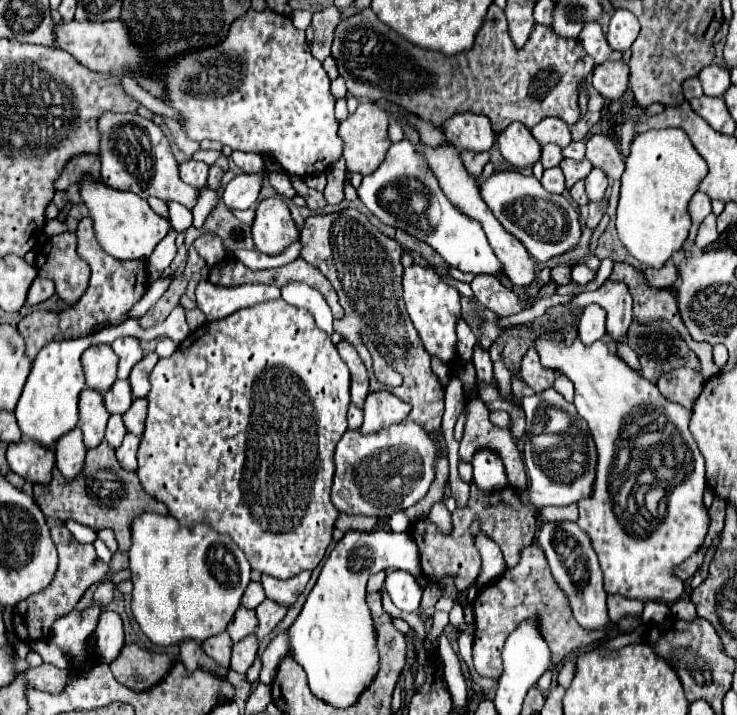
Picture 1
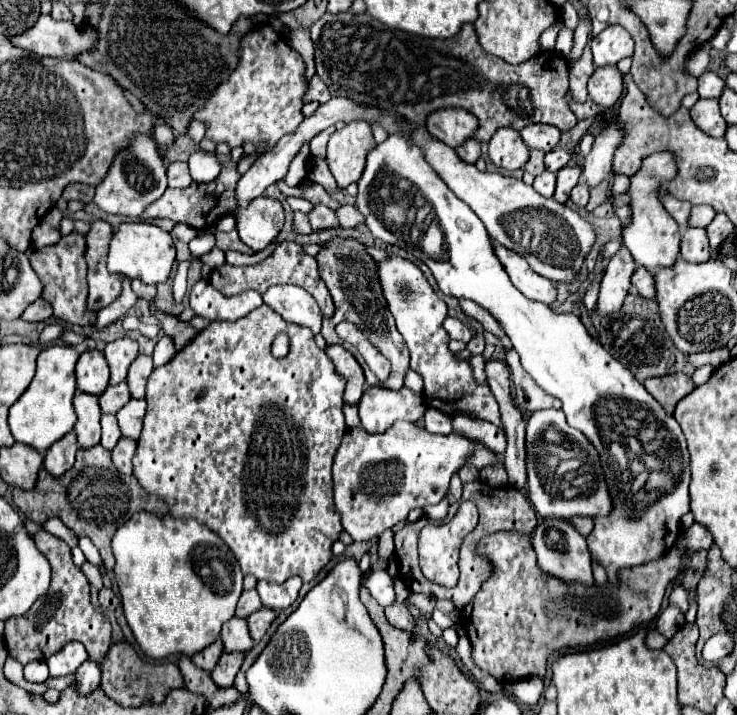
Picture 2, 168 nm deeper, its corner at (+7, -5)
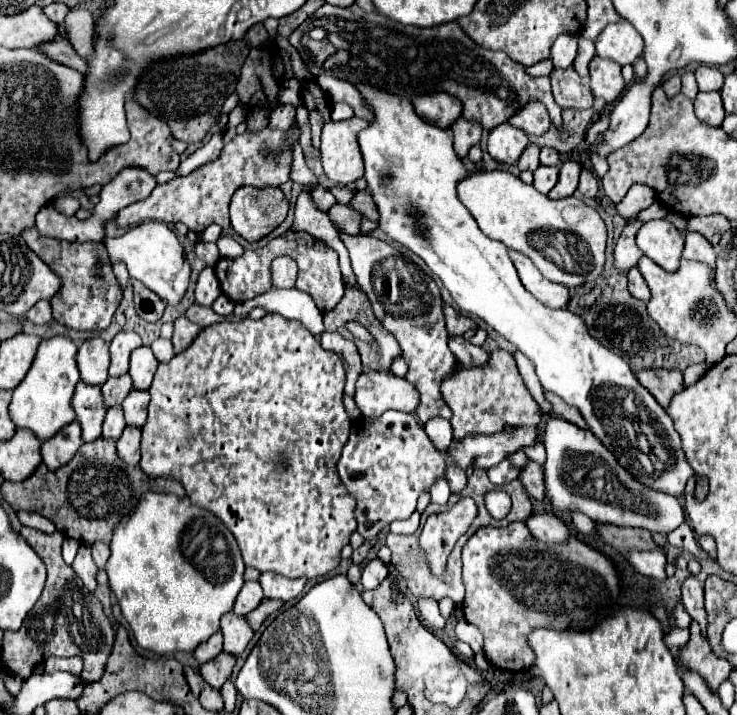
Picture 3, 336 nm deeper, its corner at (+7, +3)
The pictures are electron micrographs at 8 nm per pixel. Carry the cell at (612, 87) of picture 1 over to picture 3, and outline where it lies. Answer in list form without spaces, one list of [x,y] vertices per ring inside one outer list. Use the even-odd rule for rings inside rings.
[[[595,56],[589,64],[589,76],[591,76],[591,90],[595,98],[601,98],[605,102],[615,102],[621,90],[625,88],[621,66],[613,60]]]

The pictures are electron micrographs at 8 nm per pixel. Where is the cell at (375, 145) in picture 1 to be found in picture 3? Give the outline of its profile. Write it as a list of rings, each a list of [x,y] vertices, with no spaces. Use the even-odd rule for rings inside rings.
[[[353,116],[341,122],[327,122],[321,134],[321,164],[329,180],[347,186],[363,176],[363,158],[357,142],[361,128],[369,122]]]

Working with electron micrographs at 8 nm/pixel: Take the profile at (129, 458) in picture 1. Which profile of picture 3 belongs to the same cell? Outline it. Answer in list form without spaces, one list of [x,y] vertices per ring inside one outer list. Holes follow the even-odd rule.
[[[127,426],[127,430],[117,440],[117,454],[121,456],[123,462],[127,464],[139,462],[139,440],[141,440],[141,430]]]

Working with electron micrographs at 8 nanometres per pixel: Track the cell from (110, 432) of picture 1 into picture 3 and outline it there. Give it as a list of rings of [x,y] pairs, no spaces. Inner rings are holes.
[[[113,406],[113,408],[107,408],[107,414],[105,414],[105,422],[103,422],[103,438],[111,438],[111,440],[117,440],[121,436],[121,432],[125,430],[125,418],[123,418],[123,410],[121,406]]]

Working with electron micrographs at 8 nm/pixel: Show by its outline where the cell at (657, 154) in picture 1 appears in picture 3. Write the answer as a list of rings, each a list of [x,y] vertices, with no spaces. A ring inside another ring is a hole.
[[[649,220],[637,232],[637,246],[663,270],[675,272],[683,252],[683,236],[669,220]]]

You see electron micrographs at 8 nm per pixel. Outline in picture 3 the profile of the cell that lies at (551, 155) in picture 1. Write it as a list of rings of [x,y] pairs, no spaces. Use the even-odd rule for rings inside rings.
[[[529,144],[527,148],[525,148],[525,152],[521,154],[521,158],[517,160],[517,168],[519,170],[531,170],[531,172],[535,172],[537,168],[539,168],[539,146],[537,144]]]

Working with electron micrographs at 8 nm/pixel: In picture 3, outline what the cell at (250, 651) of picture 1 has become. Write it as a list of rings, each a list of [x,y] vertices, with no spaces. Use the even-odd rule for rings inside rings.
[[[221,652],[217,658],[203,664],[203,668],[199,668],[199,672],[203,674],[205,682],[209,682],[213,688],[219,690],[225,684],[225,680],[229,680],[233,666],[235,666],[235,656]]]

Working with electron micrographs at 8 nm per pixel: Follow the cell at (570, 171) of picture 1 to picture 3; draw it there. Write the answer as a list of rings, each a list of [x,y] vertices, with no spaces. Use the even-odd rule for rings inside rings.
[[[567,160],[567,162],[563,162],[561,168],[559,168],[559,180],[557,180],[555,188],[553,188],[547,196],[553,198],[553,200],[571,196],[571,194],[575,192],[575,188],[577,188],[579,172],[581,172],[581,166],[579,166],[575,160]]]

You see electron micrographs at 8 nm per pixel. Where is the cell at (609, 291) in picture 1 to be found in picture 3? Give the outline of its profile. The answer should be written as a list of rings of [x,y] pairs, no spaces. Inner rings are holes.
[[[641,222],[627,224],[625,230],[623,230],[623,234],[619,236],[619,240],[615,244],[615,252],[613,252],[613,256],[615,256],[615,268],[621,274],[627,274],[633,266],[637,266],[637,262],[643,256],[641,250],[637,248],[637,244],[635,244],[635,234],[637,234],[639,226],[641,226]]]

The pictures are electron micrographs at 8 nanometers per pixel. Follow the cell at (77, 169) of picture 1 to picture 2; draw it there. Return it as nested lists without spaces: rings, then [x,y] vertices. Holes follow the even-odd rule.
[[[69,184],[63,192],[63,198],[67,200],[81,200],[85,204],[93,202],[93,196],[95,196],[95,188],[93,186],[87,186],[87,184]]]

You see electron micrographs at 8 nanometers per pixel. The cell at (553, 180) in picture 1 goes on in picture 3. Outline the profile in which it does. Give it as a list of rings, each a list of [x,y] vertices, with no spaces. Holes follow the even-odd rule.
[[[539,166],[539,170],[533,174],[533,176],[535,176],[533,186],[535,186],[539,192],[547,194],[547,192],[555,186],[557,174],[559,174],[559,166]]]

